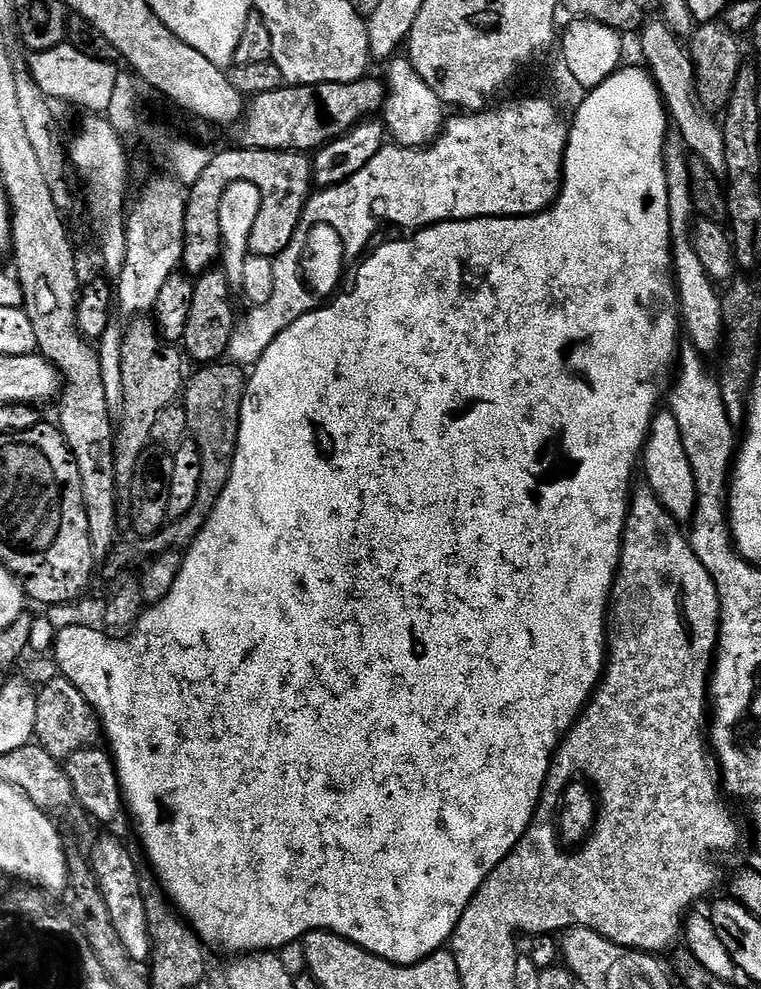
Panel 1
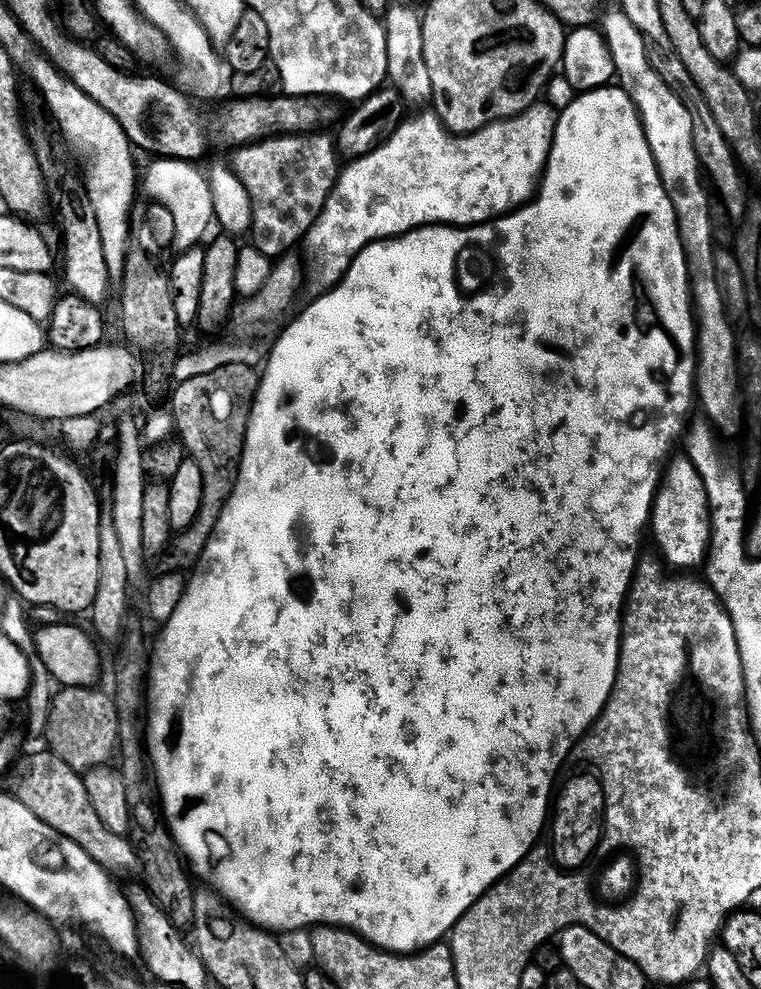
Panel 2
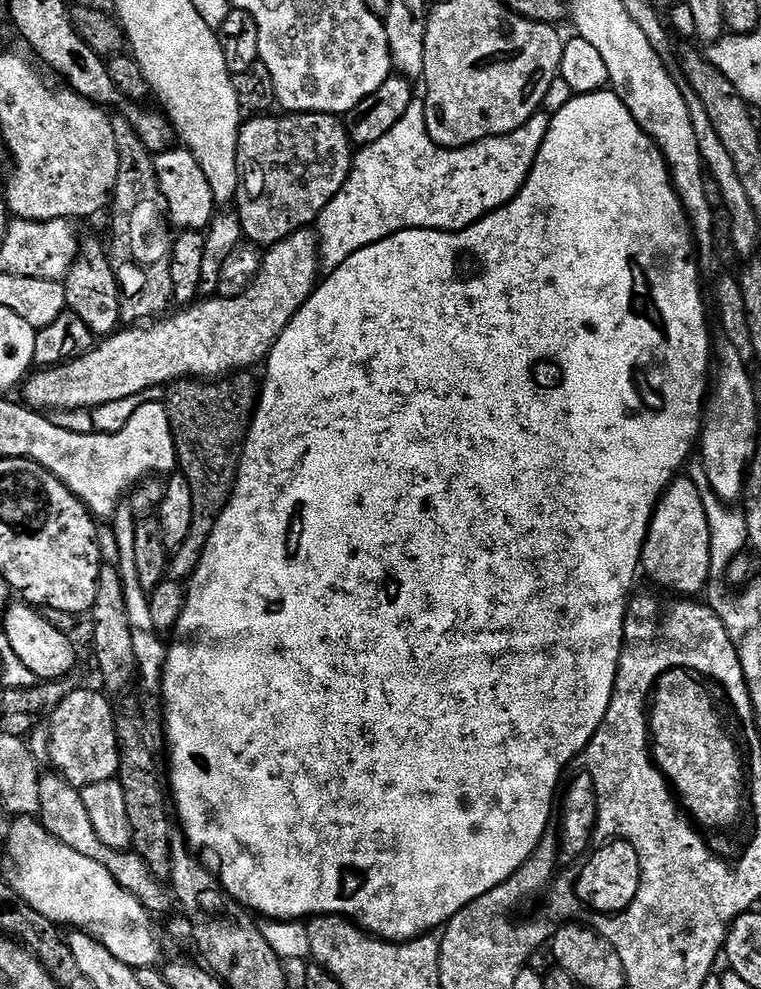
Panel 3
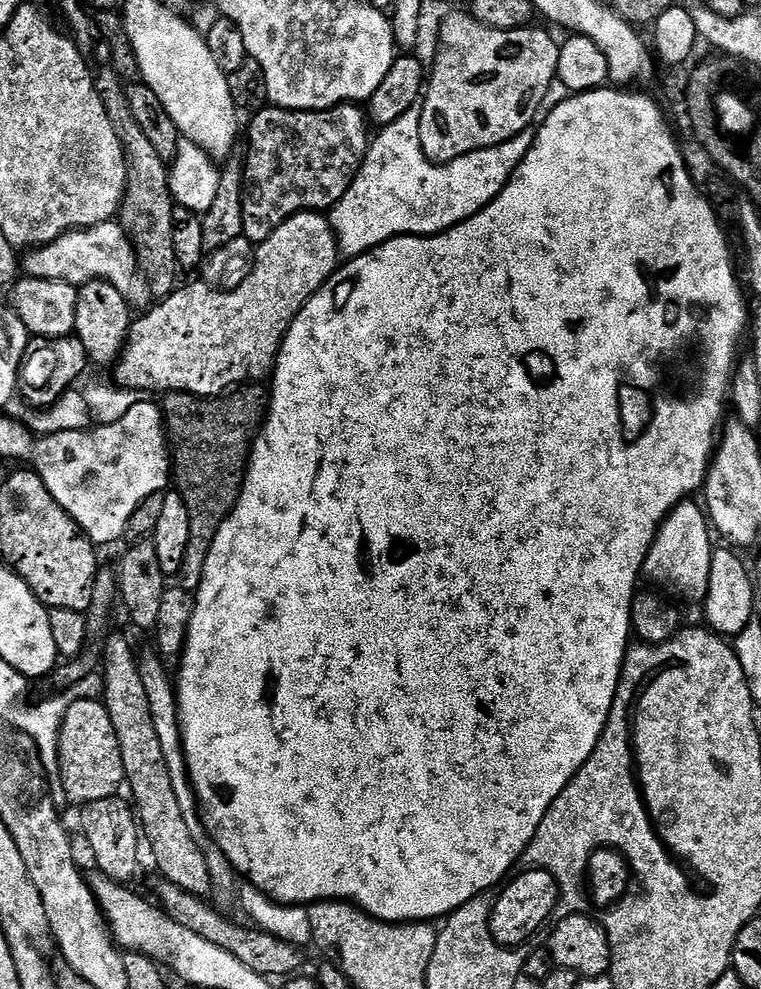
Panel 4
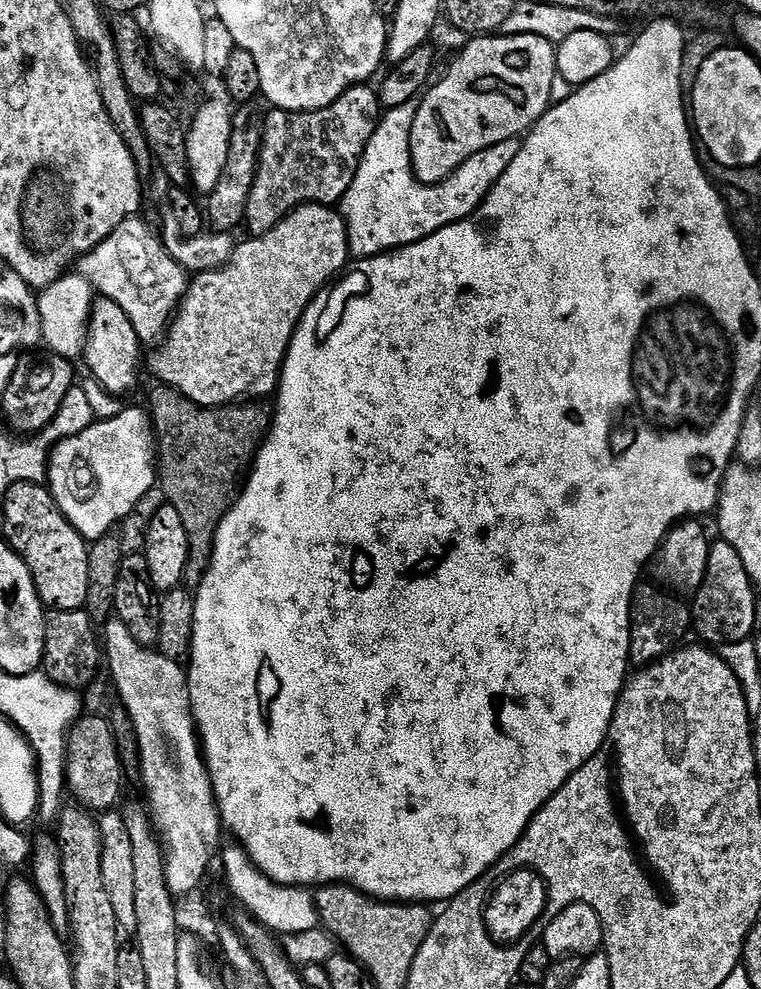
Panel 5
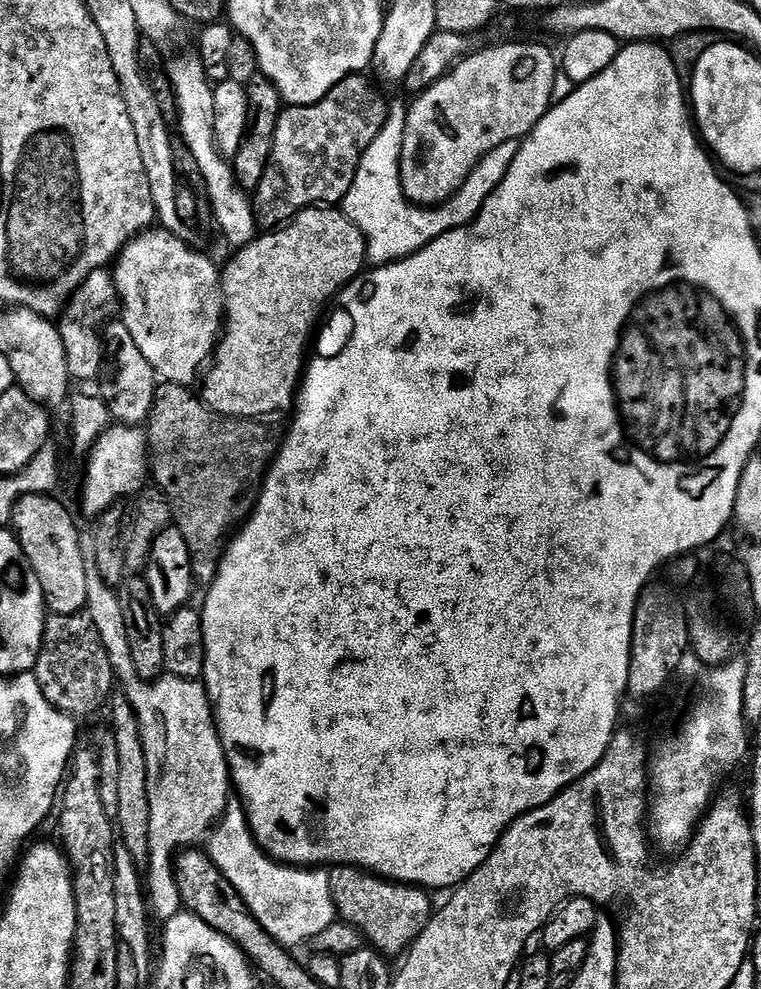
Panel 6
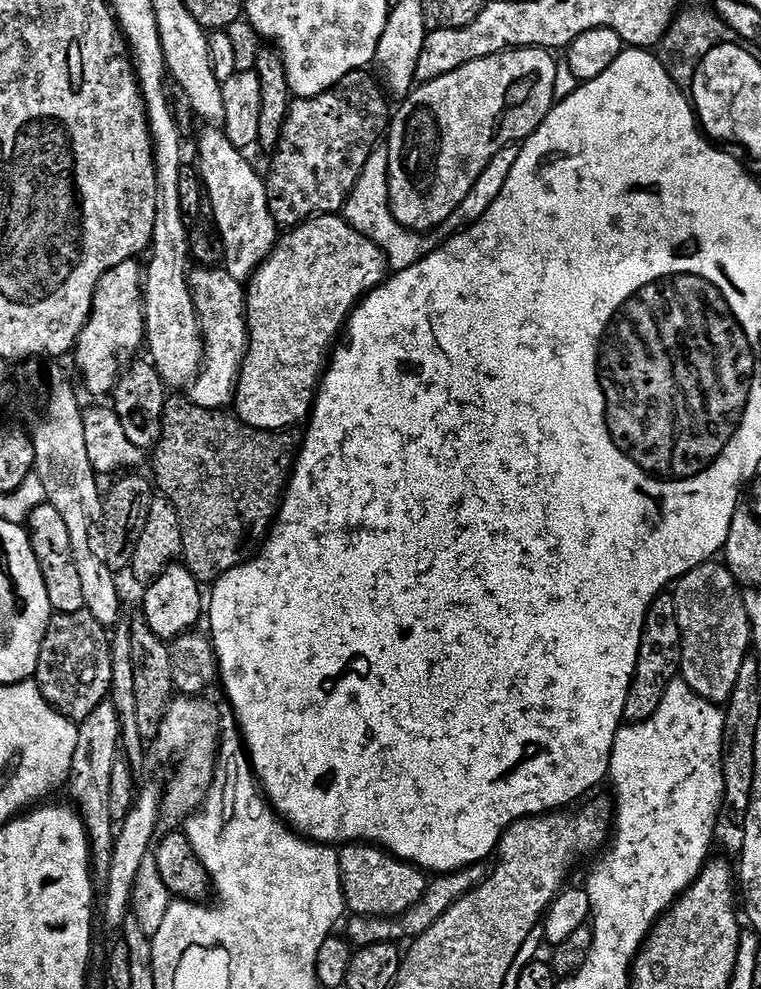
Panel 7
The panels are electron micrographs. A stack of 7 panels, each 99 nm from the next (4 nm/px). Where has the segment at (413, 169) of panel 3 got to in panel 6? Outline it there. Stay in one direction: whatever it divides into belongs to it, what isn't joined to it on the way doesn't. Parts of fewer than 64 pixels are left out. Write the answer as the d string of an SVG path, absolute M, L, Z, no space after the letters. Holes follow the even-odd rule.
M393 103L389 107L382 130L378 130L378 138L374 138L374 142L370 142L370 146L362 154L354 182L342 201L344 215L350 218L350 222L354 222L354 226L358 226L364 236L366 260L372 266L404 260L437 240L442 234L453 232L455 228L461 228L471 222L482 210L490 194L494 194L502 178L506 178L506 170L510 170L521 145L520 140L511 140L490 150L490 154L486 154L486 158L478 162L464 185L445 204L411 204L404 197L400 181L400 154L407 117L408 109L403 103Z

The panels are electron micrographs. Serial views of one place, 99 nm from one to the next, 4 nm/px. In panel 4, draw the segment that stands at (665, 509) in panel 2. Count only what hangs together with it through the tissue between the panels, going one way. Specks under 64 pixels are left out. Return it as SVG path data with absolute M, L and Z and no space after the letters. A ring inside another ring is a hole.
M692 500L677 504L660 525L656 533L642 569L645 579L653 583L655 589L674 597L675 599L703 603L709 590L710 562L714 551L712 544L712 528L707 513L699 504Z

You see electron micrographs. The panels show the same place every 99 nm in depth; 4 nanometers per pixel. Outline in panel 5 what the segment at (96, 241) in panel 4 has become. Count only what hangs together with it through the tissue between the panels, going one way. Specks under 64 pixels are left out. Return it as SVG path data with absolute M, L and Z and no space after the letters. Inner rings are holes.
M135 215L123 220L94 251L80 257L78 272L92 283L93 289L99 295L118 302L118 306L126 310L126 318L130 318L141 342L156 339L159 341L167 333L174 319L174 313L179 309L180 302L188 291L190 276L184 273L185 265L168 253L171 252L169 245L165 244L158 234L156 236L146 221L140 219L139 215Z

